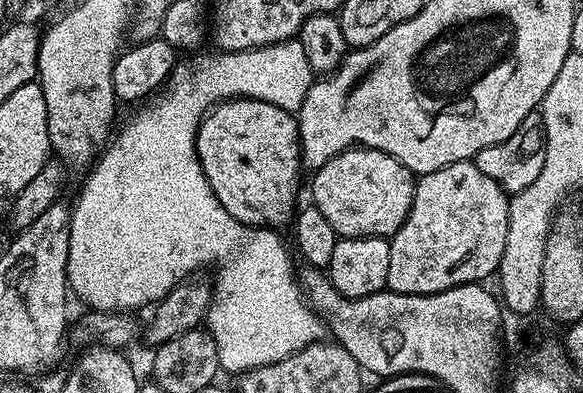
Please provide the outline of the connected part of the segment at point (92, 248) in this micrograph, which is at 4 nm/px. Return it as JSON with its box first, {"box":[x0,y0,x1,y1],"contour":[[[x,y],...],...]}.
{"box":[65,39,327,373],"contour":[[[289,39],[285,43],[276,43],[270,47],[257,47],[254,51],[230,51],[216,54],[213,56],[205,55],[202,59],[193,59],[190,63],[178,62],[173,69],[172,75],[169,76],[168,84],[164,90],[156,98],[146,102],[140,108],[142,111],[122,129],[117,140],[115,140],[115,137],[104,148],[103,154],[92,164],[92,167],[94,166],[93,172],[86,177],[85,184],[82,185],[81,192],[77,195],[77,204],[72,204],[71,207],[69,216],[69,256],[67,257],[67,273],[65,277],[68,290],[72,294],[74,291],[87,306],[93,307],[89,309],[94,312],[124,311],[133,313],[138,310],[136,307],[145,307],[148,303],[150,305],[160,303],[167,293],[171,293],[171,289],[175,289],[183,280],[190,278],[194,273],[200,272],[197,271],[200,267],[209,267],[216,259],[225,259],[225,264],[222,265],[221,272],[217,275],[217,283],[215,279],[211,287],[207,329],[215,337],[215,345],[219,349],[221,371],[225,373],[227,371],[244,373],[251,369],[259,369],[263,365],[271,365],[275,361],[283,361],[287,357],[299,353],[307,345],[320,342],[326,336],[327,329],[316,311],[306,302],[305,296],[301,292],[300,283],[297,282],[295,274],[295,266],[293,267],[294,256],[291,251],[291,256],[289,256],[284,241],[277,236],[280,234],[273,229],[254,230],[254,228],[247,227],[235,217],[231,217],[231,213],[227,213],[227,209],[223,209],[223,205],[219,205],[219,197],[215,197],[215,193],[203,173],[201,162],[197,156],[197,130],[206,113],[214,105],[224,103],[227,99],[266,99],[271,105],[279,105],[279,109],[287,109],[295,113],[303,105],[303,97],[307,97],[309,86],[315,81],[315,74],[311,65],[307,63],[307,56],[303,53],[303,45],[297,39]]]}

